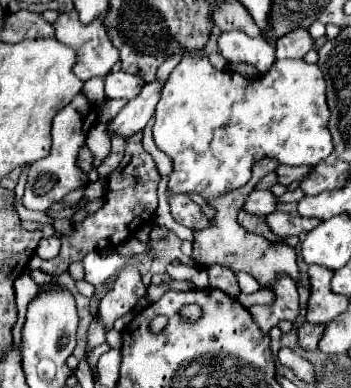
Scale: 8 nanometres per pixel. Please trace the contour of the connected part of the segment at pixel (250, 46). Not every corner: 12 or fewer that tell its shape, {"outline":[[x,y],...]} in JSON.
{"outline":[[221,32],[227,62],[247,62],[263,74],[275,50],[261,36]]}

